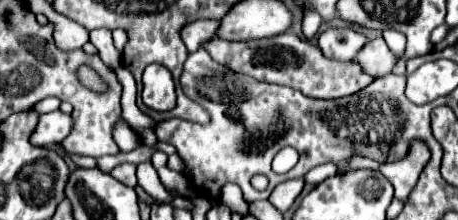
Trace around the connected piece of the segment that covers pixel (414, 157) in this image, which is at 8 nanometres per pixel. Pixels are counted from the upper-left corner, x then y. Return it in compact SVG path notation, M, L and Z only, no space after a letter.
M415 141L411 145L409 155L403 161L397 163L383 163L381 165L381 173L391 181L391 185L395 187L395 197L401 201L407 201L411 191L417 185L419 173L423 169L423 165L429 161L429 149Z

